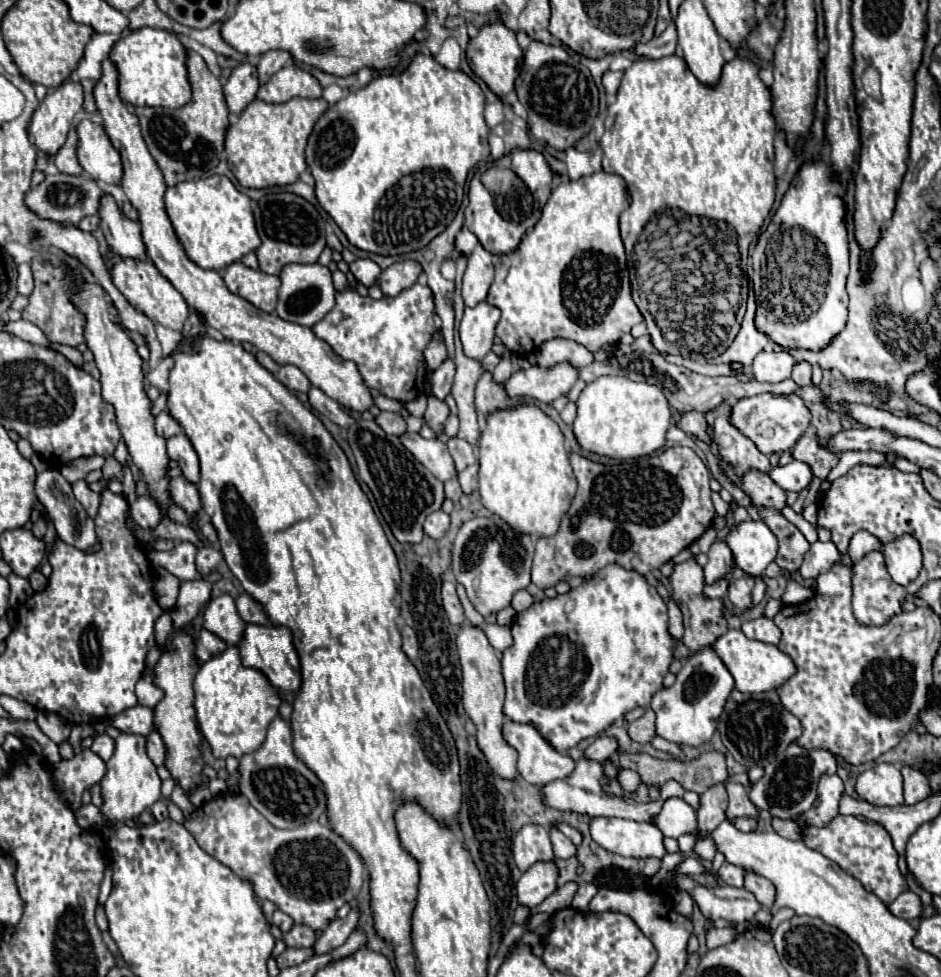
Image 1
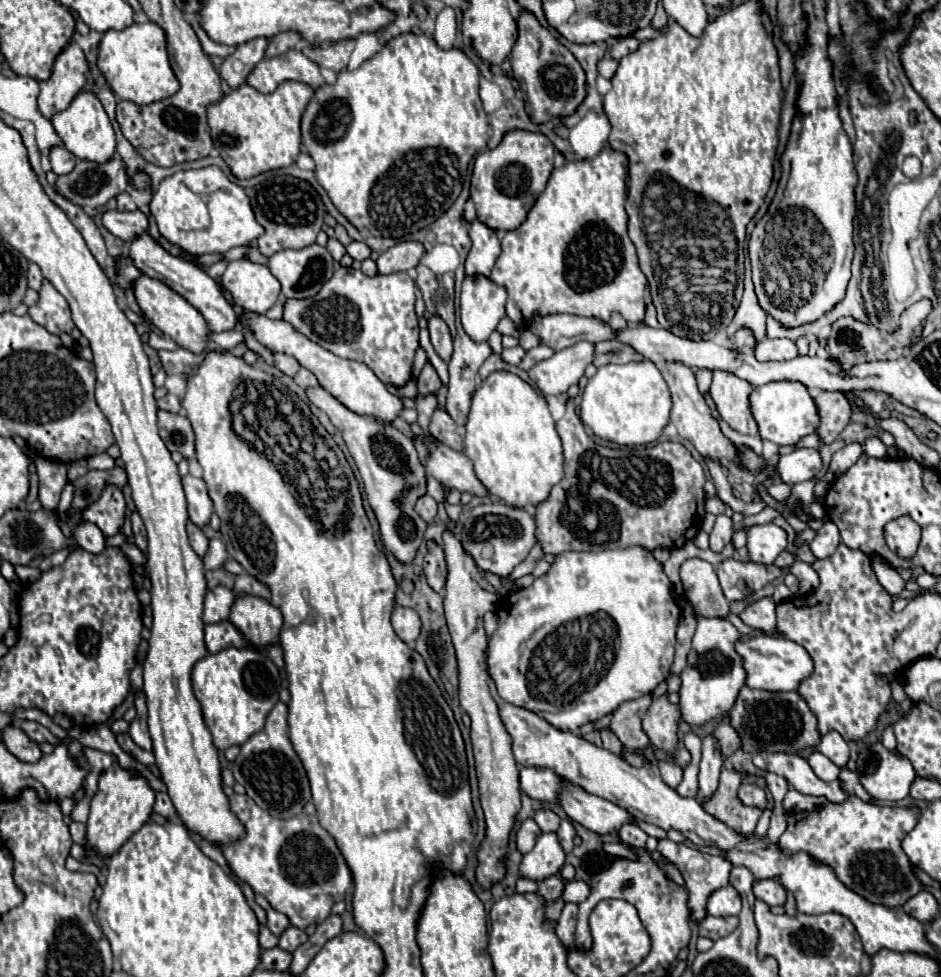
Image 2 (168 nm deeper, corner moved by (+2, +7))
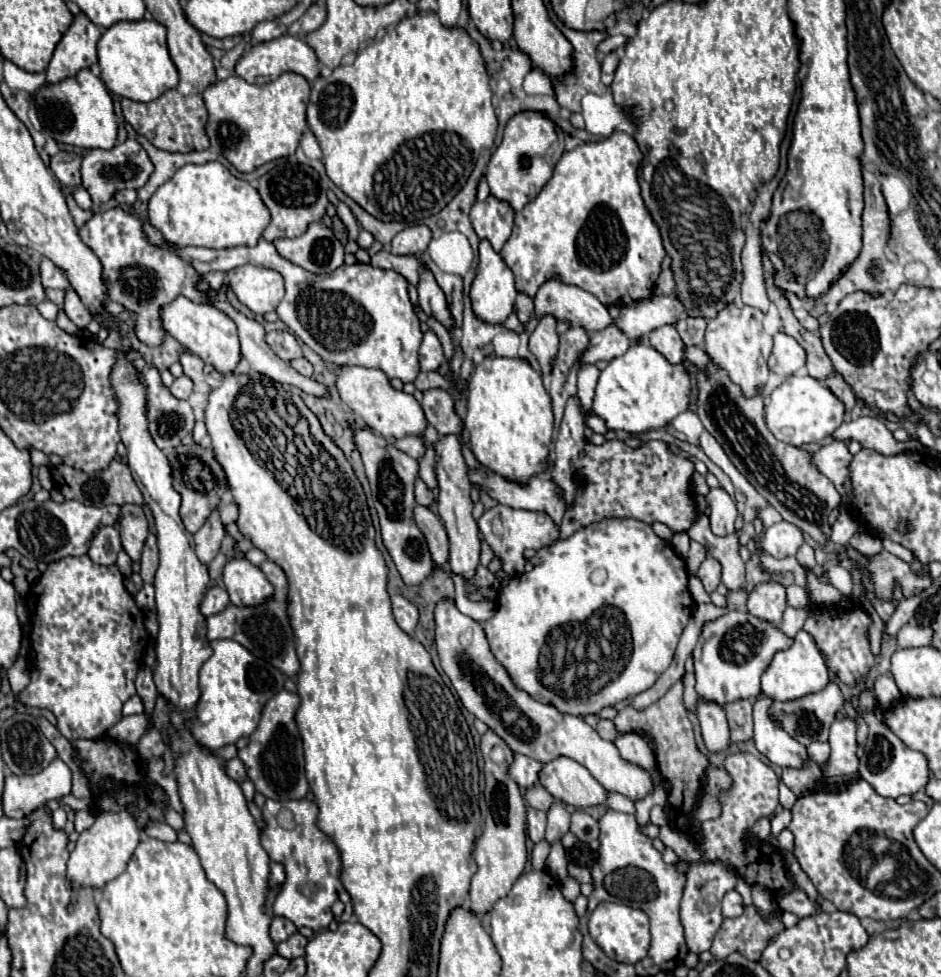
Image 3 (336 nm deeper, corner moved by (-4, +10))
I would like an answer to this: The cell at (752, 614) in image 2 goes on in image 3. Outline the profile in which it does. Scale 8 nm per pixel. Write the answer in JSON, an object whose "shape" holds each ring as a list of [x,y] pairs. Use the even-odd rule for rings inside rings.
{"shape":[[[758,583],[748,597],[748,611],[778,625],[786,609],[786,589],[780,583]]]}

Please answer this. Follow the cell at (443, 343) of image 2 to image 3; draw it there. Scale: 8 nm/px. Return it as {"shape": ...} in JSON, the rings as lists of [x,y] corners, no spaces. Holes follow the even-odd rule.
{"shape":[[[420,265],[420,281],[416,285],[418,289],[418,303],[422,307],[422,311],[426,315],[436,317],[444,327],[448,327],[448,303],[446,297],[442,293],[442,289],[438,287],[432,271],[426,265]]]}

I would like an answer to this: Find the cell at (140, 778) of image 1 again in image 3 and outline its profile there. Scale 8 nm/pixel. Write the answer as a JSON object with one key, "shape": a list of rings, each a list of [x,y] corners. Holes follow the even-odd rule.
{"shape":[[[128,811],[98,813],[94,825],[80,833],[76,847],[66,863],[66,877],[70,887],[102,889],[108,881],[112,881],[124,871],[124,865],[128,863],[128,857],[132,857],[138,843],[140,843],[140,829],[136,825],[136,819]]]}

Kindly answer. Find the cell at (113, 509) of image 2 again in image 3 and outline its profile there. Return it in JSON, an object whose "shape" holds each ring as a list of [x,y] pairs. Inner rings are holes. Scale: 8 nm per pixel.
{"shape":[[[122,505],[120,515],[122,515],[120,525],[122,547],[132,561],[140,561],[142,547],[148,537],[148,519],[144,515],[144,509],[138,505]]]}

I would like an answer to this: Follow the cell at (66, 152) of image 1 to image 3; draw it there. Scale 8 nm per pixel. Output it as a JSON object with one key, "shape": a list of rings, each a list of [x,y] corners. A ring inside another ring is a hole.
{"shape":[[[60,151],[58,155],[54,155],[50,159],[50,171],[54,173],[54,177],[58,179],[58,183],[62,185],[64,191],[72,191],[74,187],[78,187],[82,183],[80,163],[82,163],[82,157],[66,153],[66,151]]]}

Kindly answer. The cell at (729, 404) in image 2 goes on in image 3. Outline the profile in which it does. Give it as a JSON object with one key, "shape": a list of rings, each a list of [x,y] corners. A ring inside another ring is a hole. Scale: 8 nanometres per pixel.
{"shape":[[[728,303],[714,319],[708,319],[706,329],[706,353],[716,365],[728,371],[732,381],[744,389],[744,393],[752,395],[756,389],[764,389],[768,379],[768,357],[772,351],[772,337],[764,333],[762,327],[764,313],[754,307],[738,307],[736,303]]]}

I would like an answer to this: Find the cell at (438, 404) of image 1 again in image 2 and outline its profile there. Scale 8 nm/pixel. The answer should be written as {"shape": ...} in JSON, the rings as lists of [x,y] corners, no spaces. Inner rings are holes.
{"shape":[[[428,362],[428,364],[424,366],[424,370],[422,370],[422,374],[418,376],[418,394],[420,394],[420,396],[436,394],[436,392],[440,390],[440,386],[442,386],[442,382],[440,382],[436,370],[432,368],[432,364]]]}

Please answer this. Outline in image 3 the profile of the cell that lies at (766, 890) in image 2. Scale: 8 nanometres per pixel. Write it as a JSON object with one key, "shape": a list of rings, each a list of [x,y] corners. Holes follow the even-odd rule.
{"shape":[[[804,891],[786,893],[786,895],[780,899],[780,907],[782,907],[784,911],[794,913],[796,917],[810,917],[810,915],[814,915],[816,909],[818,909],[818,905],[816,905],[814,901],[810,901]]]}

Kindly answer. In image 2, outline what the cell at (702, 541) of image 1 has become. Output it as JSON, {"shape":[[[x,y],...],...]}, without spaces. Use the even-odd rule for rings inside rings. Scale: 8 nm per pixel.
{"shape":[[[702,558],[684,560],[680,566],[684,598],[692,604],[698,618],[726,618],[728,600],[720,588],[714,566]]]}

